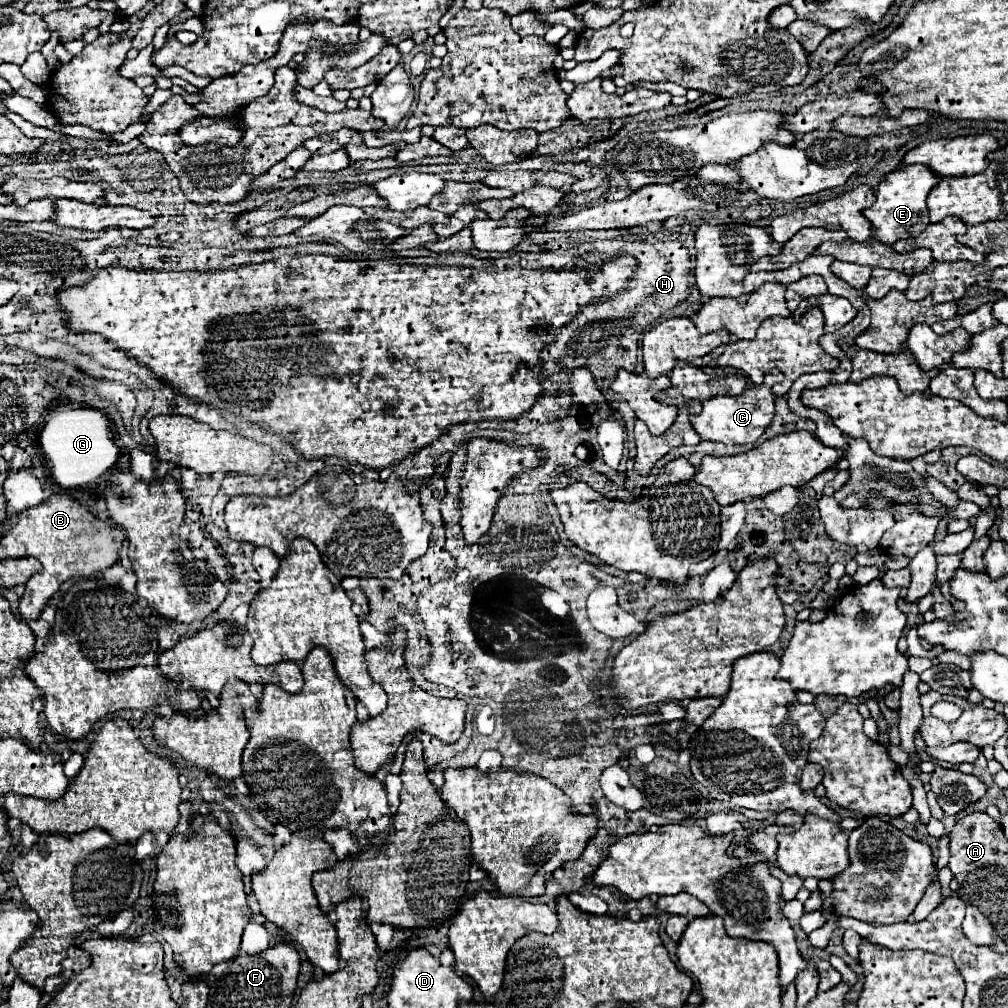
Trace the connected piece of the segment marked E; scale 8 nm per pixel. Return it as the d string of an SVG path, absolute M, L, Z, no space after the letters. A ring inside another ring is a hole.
M904 165L902 169L888 173L876 189L876 203L870 209L864 209L864 217L872 223L872 235L888 245L894 245L898 239L918 237L924 231L924 221L930 221L926 197L938 183L940 177L934 175L926 165Z

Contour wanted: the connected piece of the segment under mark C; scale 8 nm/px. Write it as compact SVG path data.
M762 383L746 389L738 397L712 397L704 401L702 413L694 415L690 419L690 425L706 441L718 441L724 445L746 445L754 443L766 431L772 419L774 419L774 393L766 383Z

